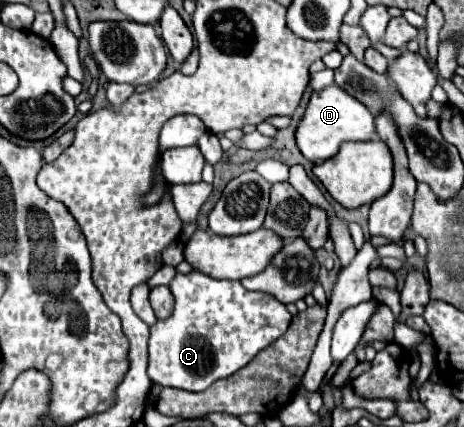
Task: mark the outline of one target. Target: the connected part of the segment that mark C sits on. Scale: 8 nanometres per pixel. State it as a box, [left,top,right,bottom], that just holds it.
[148,271,292,391]

